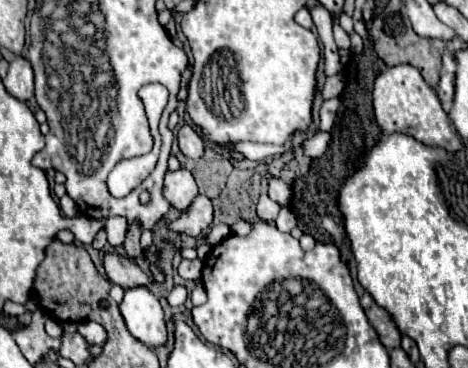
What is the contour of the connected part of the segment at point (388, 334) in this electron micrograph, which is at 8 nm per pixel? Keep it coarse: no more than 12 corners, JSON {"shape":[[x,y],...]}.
{"shape":[[370,293],[360,303],[386,349],[400,347],[402,333]]}

